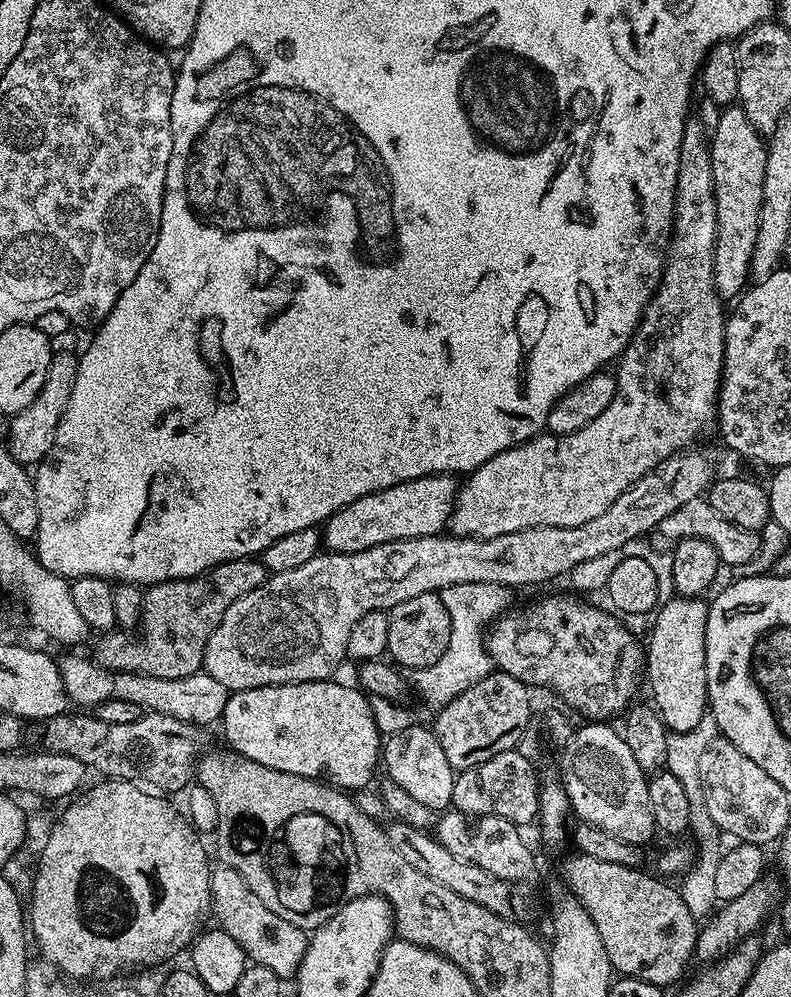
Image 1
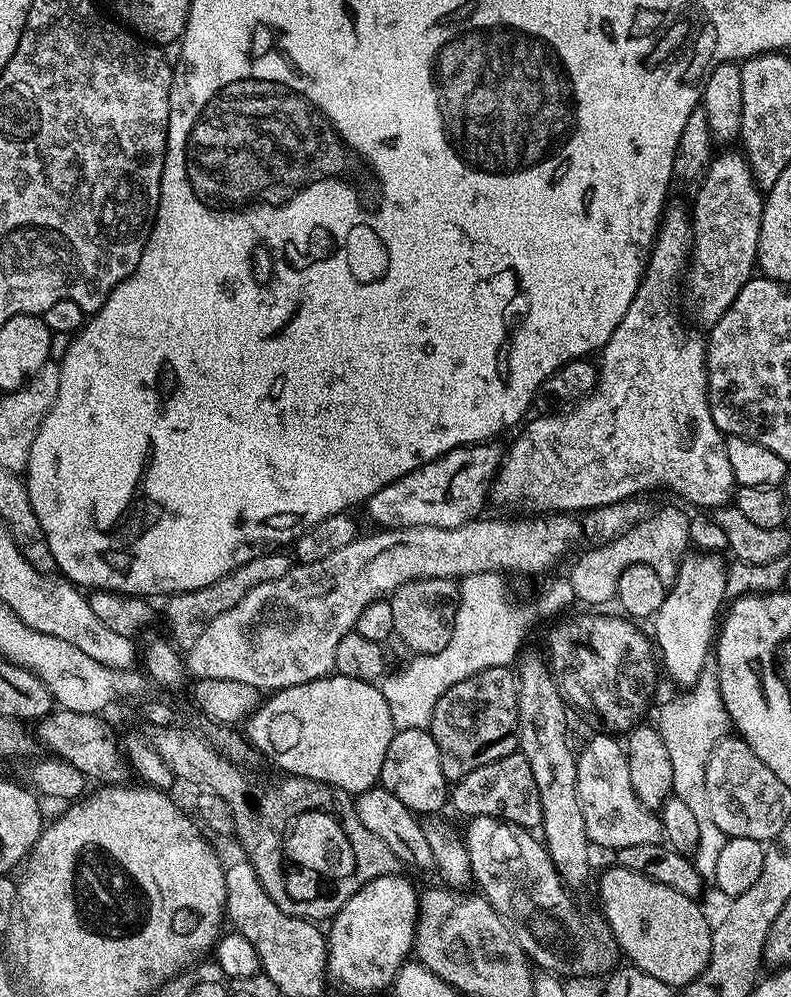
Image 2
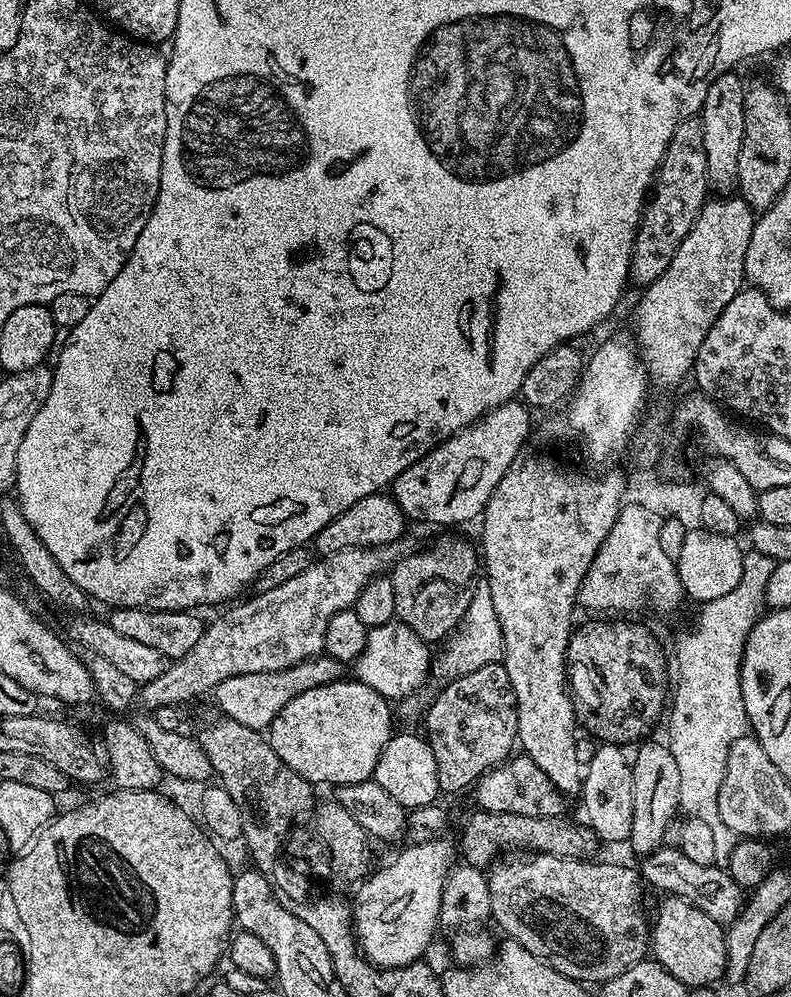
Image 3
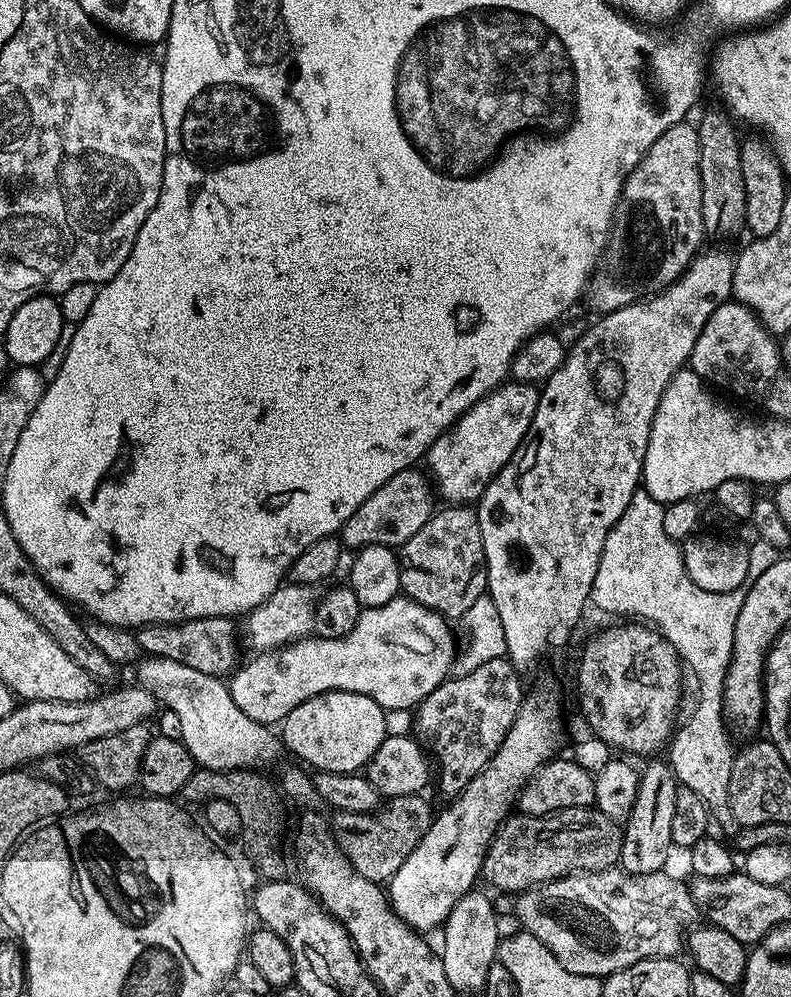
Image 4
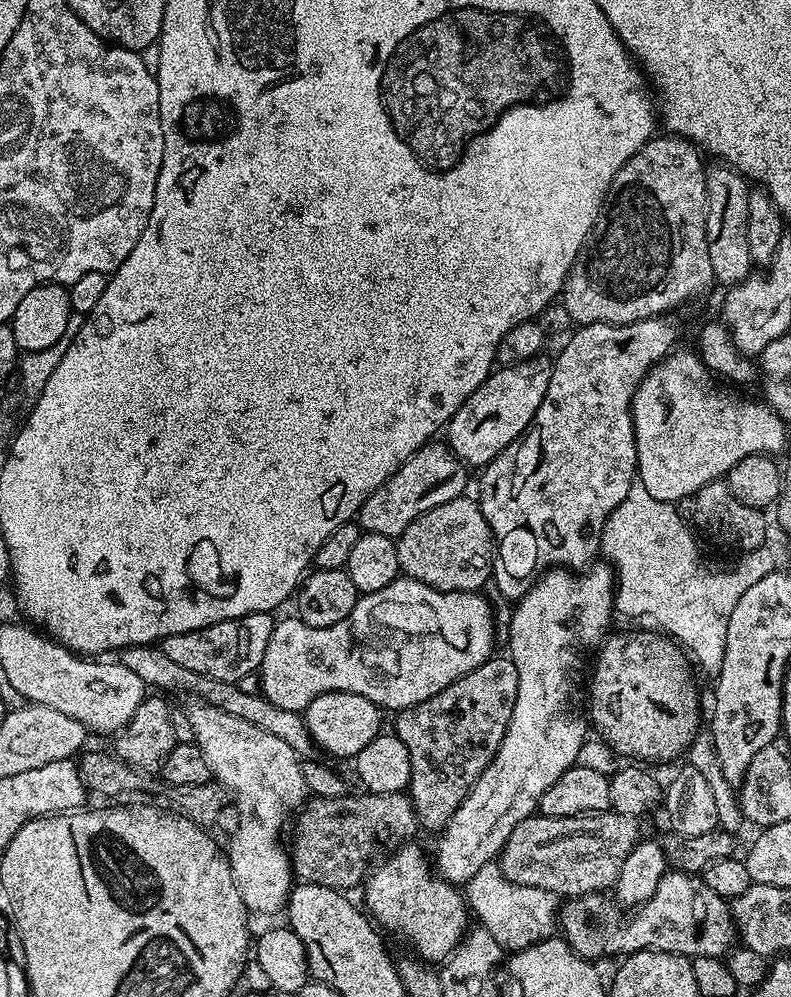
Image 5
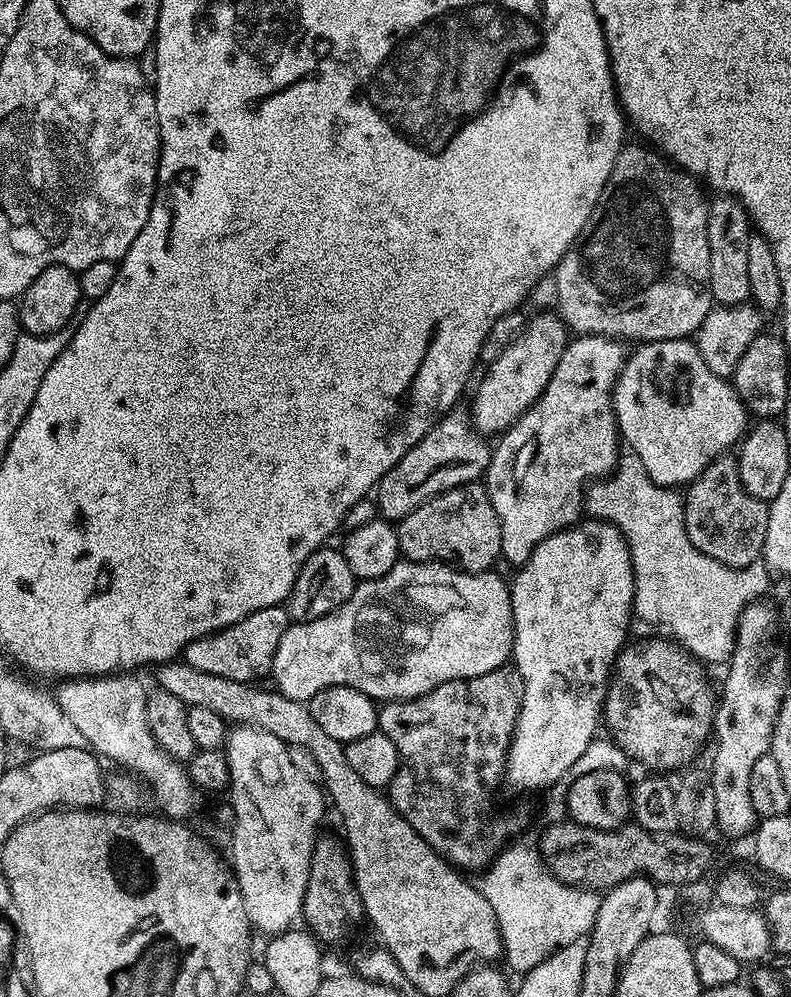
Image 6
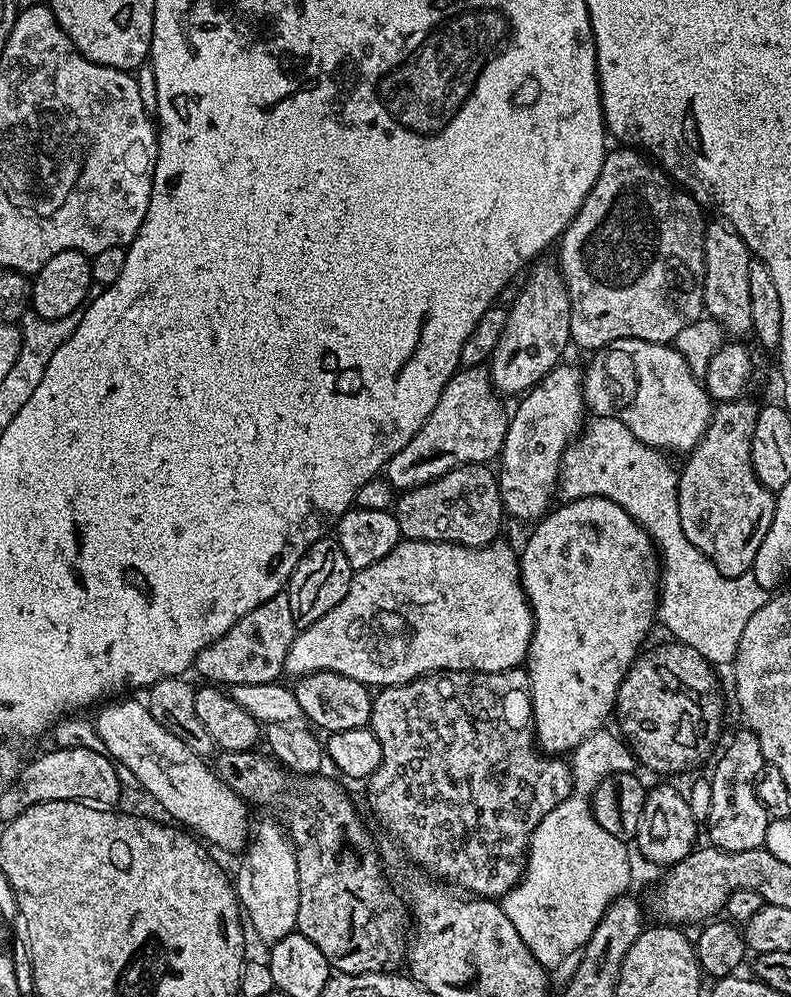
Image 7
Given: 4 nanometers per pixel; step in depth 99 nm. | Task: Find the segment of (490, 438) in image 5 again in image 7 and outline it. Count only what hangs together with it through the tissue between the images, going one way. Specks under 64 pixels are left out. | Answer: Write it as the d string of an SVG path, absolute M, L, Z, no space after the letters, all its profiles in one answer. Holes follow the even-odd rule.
M537 263L527 273L528 281L525 282L524 288L522 284L515 302L508 308L506 330L502 330L502 338L498 338L498 346L494 346L492 351L490 361L492 385L505 397L516 395L519 397L535 388L542 378L546 378L546 374L550 374L552 368L565 359L564 351L570 348L572 338L570 334L570 298L564 276L555 263L539 264Z

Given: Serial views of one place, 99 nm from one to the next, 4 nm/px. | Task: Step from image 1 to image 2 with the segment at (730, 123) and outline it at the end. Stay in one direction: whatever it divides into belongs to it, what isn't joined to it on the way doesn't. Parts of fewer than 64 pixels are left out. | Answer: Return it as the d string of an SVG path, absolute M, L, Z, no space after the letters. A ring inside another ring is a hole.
M740 150L713 155L702 179L696 201L690 204L692 259L686 273L686 284L692 287L693 298L704 311L705 325L711 326L726 314L730 302L738 298L738 290L753 279L764 196L756 187L752 167Z

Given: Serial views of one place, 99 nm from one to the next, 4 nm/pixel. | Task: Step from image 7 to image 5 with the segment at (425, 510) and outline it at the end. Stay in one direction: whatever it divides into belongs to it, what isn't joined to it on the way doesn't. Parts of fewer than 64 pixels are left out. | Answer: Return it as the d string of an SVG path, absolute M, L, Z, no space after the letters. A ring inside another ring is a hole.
M465 494L450 502L442 502L442 506L434 506L434 510L426 510L400 536L395 537L398 550L398 562L401 573L409 580L421 580L436 588L439 592L480 592L483 584L494 576L494 541L492 531L482 514L479 503Z

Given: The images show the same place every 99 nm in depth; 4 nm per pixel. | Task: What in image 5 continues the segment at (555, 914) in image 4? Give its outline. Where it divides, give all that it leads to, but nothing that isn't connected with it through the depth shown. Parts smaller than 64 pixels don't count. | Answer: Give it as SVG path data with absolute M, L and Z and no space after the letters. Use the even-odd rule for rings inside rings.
M669 870L658 882L658 890L632 917L623 916L607 895L591 892L567 901L559 909L558 928L563 939L584 960L600 962L603 956L623 958L642 950L673 952L679 956L727 957L738 940L732 909L723 896L714 894L699 875Z

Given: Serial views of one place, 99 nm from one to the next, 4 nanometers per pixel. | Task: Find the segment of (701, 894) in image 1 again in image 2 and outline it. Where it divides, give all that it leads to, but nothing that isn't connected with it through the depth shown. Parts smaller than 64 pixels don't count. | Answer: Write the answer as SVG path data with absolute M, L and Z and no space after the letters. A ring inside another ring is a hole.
M715 675L701 676L700 681L691 685L687 692L690 693L684 699L672 700L661 710L658 727L662 742L666 742L666 750L670 753L670 767L674 770L673 793L682 798L686 806L690 806L697 819L699 844L692 853L694 868L703 881L712 882L716 879L719 855L728 837L715 825L710 813L710 802L706 802L706 766L712 747L729 735L730 721Z

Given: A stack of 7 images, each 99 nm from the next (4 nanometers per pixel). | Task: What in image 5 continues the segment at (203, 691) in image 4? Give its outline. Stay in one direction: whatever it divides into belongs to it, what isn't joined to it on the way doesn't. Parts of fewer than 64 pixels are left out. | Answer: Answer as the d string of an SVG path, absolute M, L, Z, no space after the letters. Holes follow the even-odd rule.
M196 702L193 708L187 709L190 724L196 735L195 744L206 758L206 766L212 771L214 780L229 793L236 792L234 805L240 811L238 830L230 836L226 855L230 862L230 870L234 874L234 886L238 886L238 894L242 894L242 902L249 913L276 912L285 907L288 896L294 887L294 875L289 849L280 841L284 827L289 827L290 817L296 814L309 799L306 778L302 778L300 769L301 757L296 755L282 738L274 738L274 734L266 734L266 730L258 730L250 722L242 722L242 718L234 718L234 714L226 714L214 706Z

